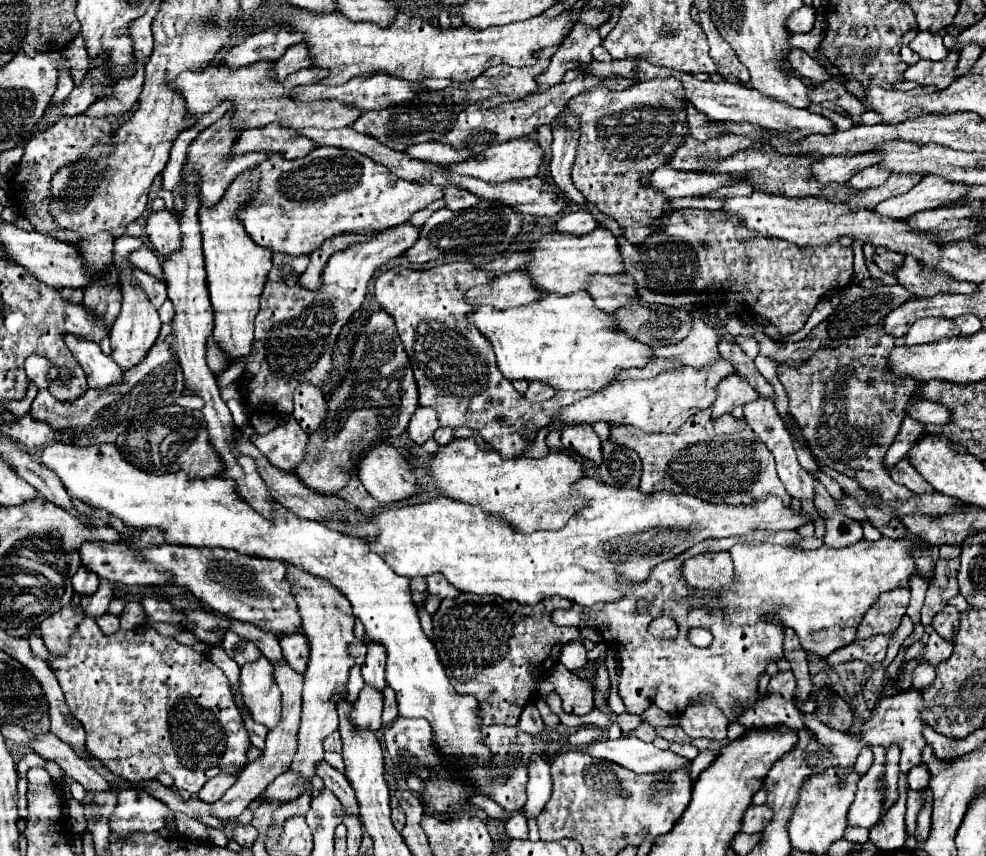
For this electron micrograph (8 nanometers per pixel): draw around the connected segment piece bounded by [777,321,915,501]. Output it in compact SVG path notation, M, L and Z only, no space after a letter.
M879 321L877 325L855 333L853 337L849 337L845 343L837 347L823 347L815 351L809 357L809 361L805 361L799 367L779 365L777 369L777 377L789 395L789 411L795 423L799 423L799 429L817 465L831 467L855 479L861 487L879 491L885 501L909 499L913 495L911 491L907 491L907 487L895 483L889 477L889 471L883 467L883 457L889 445L893 443L895 435L899 433L899 427L905 417L905 407L915 393L915 379L901 379L893 375L887 363L887 357L891 355L893 347L895 347L895 337L885 333L883 321Z

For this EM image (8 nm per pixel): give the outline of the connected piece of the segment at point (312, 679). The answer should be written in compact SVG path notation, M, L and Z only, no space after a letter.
M289 565L289 581L295 587L295 601L299 605L299 613L303 619L303 633L311 645L311 659L305 671L305 687L303 687L303 715L299 729L299 749L291 763L291 771L305 775L309 781L315 777L315 763L323 759L323 739L337 731L337 703L347 687L349 669L355 665L363 665L367 645L353 635L351 605L343 599L329 583L299 571Z

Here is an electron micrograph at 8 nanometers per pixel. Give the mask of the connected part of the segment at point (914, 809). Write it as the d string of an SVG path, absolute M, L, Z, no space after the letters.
M909 791L909 797L907 797L906 802L905 825L906 833L910 837L915 837L919 807L923 807L923 803L921 803L921 793L919 793L919 791Z

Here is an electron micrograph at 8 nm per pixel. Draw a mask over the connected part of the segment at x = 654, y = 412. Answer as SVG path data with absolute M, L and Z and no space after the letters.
M719 357L717 361L695 369L695 367L679 367L673 371L665 371L653 379L627 379L617 381L565 409L557 415L557 423L571 425L571 423L597 423L605 421L609 425L633 425L643 431L651 433L673 433L677 431L691 415L701 409L711 407L717 397L717 385L727 375L735 373L735 367Z

